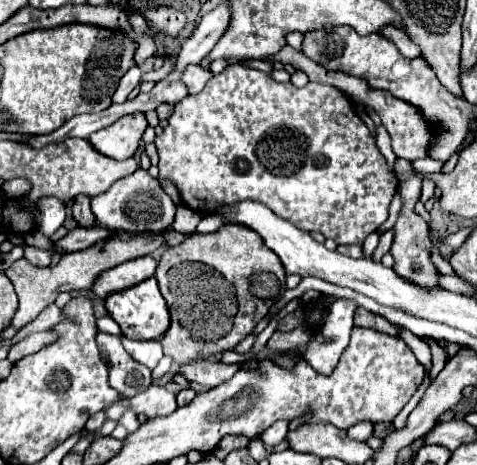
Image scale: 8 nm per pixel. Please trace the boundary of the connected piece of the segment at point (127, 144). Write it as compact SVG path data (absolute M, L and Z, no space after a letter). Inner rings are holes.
M128 114L114 122L112 126L90 134L88 142L94 144L94 148L108 158L126 160L134 156L134 152L138 150L146 126L148 122L144 114Z

